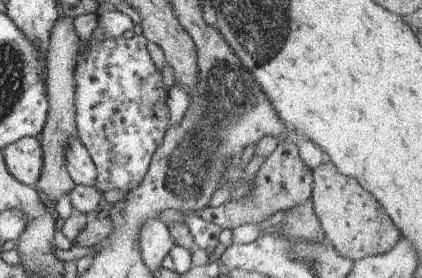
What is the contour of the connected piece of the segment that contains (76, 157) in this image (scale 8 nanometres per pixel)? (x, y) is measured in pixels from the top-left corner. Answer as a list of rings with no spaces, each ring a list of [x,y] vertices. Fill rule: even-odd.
[[[79,136],[71,138],[65,146],[67,172],[75,185],[95,186],[95,164]]]

